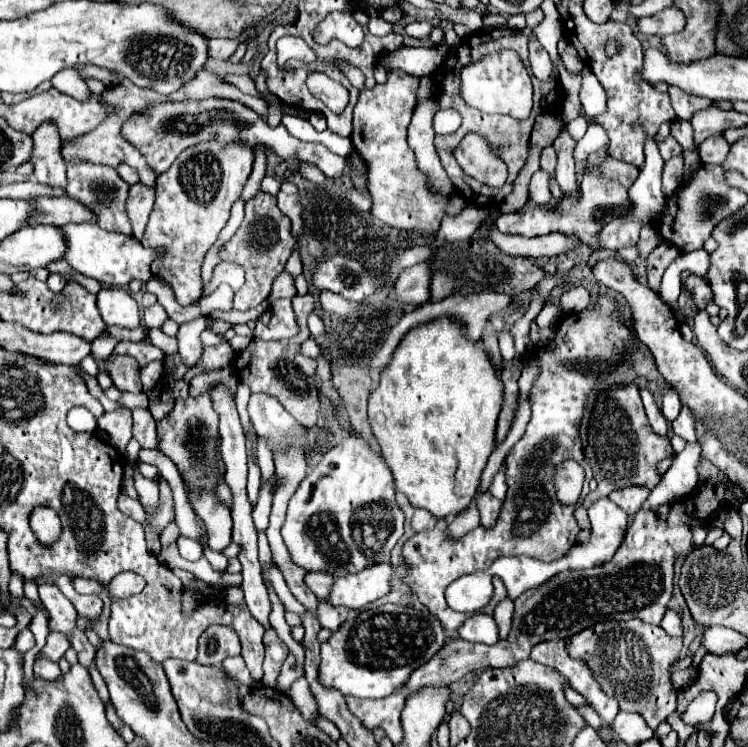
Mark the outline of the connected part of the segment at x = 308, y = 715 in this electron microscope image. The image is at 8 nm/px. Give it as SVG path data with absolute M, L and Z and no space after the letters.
M305 677L297 679L297 681L289 687L289 691L285 691L285 693L287 693L287 697L291 697L291 701L295 703L295 707L301 711L301 715L303 715L307 721L311 721L311 719L317 715L317 705L315 705L315 701L313 701L313 697L311 697L311 691L309 691L309 685L307 685Z

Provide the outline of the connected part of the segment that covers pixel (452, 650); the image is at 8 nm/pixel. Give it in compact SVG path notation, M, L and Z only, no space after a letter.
M699 459L697 465L699 481L697 487L689 493L693 513L679 513L675 521L667 521L667 517L659 517L653 511L641 509L633 523L627 529L623 545L615 553L613 561L599 565L595 569L585 571L563 571L545 581L543 585L525 591L519 599L515 599L513 625L507 639L499 639L493 645L471 643L463 639L455 639L443 645L441 653L437 653L427 665L415 669L411 673L411 681L407 683L409 691L419 691L427 685L443 685L455 683L469 671L489 669L489 667L511 667L521 659L529 659L531 647L539 641L565 639L573 633L587 629L595 621L627 621L639 617L645 623L659 625L669 601L673 597L673 577L675 577L675 561L685 559L693 549L691 521L709 521L713 513L725 509L731 499L727 497L727 475L721 473L707 459Z

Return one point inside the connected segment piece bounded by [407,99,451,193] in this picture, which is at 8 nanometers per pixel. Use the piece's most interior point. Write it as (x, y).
(420, 137)

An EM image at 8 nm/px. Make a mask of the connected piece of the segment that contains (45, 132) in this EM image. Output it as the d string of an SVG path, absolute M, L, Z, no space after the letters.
M41 125L33 133L33 167L33 177L39 183L65 189L65 161L61 157L61 143L55 125Z

